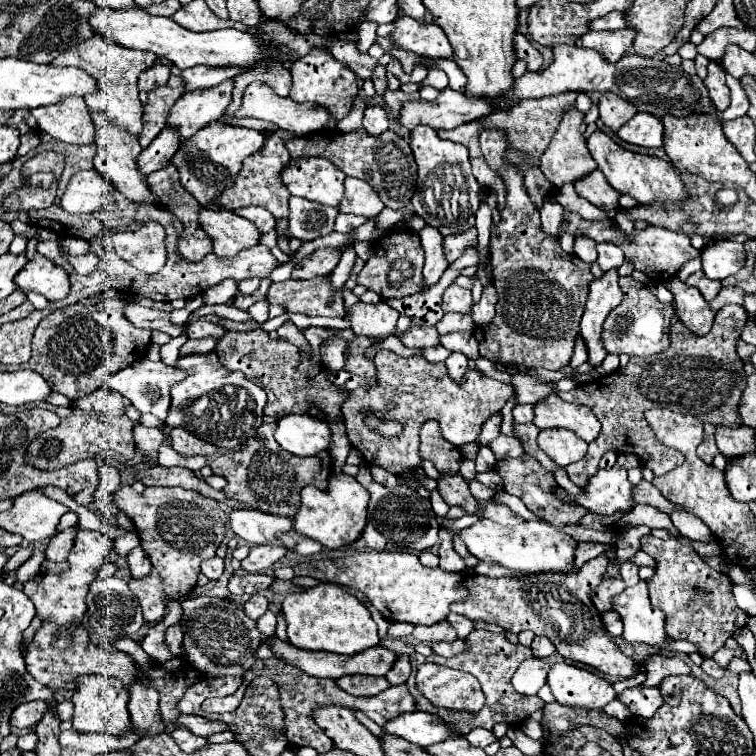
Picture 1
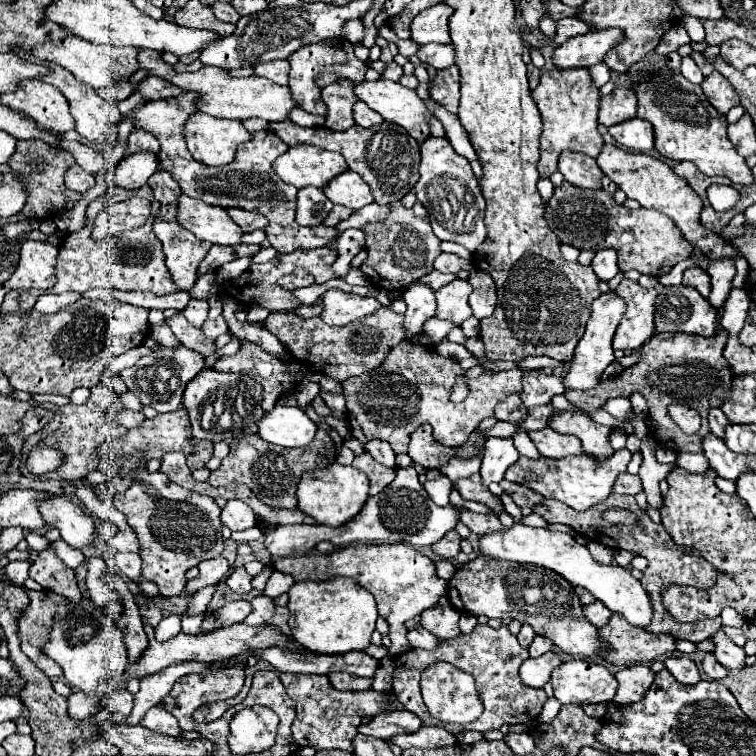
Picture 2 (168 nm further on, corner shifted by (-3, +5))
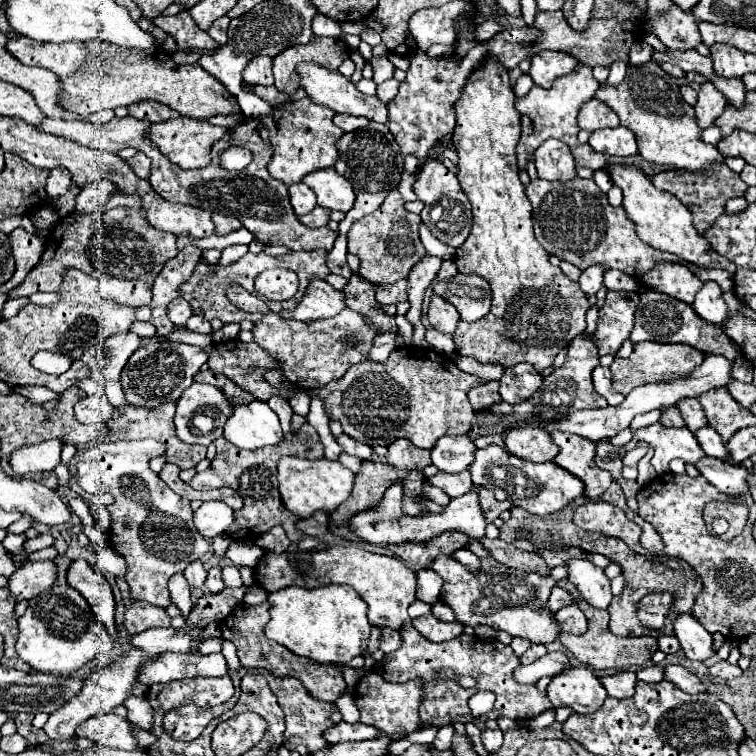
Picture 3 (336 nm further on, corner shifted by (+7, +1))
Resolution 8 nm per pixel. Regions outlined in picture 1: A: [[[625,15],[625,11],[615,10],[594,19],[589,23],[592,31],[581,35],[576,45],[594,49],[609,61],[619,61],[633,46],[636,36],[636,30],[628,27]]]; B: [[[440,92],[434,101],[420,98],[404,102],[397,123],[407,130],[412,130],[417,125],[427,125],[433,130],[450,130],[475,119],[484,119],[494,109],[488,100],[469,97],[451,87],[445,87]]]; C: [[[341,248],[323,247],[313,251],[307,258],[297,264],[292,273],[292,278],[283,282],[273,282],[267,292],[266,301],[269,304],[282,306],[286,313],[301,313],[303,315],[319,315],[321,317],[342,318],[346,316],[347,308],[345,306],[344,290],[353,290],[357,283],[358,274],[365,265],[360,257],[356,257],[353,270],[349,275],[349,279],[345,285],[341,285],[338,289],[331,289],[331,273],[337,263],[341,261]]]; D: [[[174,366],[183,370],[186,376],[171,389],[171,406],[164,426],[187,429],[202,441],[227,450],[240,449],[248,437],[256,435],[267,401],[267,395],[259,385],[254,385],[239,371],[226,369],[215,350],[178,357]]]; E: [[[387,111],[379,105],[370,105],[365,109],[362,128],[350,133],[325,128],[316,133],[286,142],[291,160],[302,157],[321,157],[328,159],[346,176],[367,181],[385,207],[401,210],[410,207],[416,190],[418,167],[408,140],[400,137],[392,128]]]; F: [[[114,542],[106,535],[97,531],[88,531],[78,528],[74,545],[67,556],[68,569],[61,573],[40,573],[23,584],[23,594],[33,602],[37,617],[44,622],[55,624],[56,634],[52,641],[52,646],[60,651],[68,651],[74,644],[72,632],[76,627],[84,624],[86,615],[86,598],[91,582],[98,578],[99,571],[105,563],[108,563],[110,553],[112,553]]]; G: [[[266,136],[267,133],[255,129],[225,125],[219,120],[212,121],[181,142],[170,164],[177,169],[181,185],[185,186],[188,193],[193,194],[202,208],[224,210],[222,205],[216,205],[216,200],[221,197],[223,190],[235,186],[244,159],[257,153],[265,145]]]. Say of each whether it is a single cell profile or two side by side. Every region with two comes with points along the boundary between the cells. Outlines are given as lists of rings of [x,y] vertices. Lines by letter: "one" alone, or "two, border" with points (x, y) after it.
A: two, border (627, 27), (615, 30), (592, 30)
B: one
C: two, border (329, 275), (302, 279), (292, 278)
D: one
E: two, border (362, 128), (374, 135), (392, 128)
F: one
G: one

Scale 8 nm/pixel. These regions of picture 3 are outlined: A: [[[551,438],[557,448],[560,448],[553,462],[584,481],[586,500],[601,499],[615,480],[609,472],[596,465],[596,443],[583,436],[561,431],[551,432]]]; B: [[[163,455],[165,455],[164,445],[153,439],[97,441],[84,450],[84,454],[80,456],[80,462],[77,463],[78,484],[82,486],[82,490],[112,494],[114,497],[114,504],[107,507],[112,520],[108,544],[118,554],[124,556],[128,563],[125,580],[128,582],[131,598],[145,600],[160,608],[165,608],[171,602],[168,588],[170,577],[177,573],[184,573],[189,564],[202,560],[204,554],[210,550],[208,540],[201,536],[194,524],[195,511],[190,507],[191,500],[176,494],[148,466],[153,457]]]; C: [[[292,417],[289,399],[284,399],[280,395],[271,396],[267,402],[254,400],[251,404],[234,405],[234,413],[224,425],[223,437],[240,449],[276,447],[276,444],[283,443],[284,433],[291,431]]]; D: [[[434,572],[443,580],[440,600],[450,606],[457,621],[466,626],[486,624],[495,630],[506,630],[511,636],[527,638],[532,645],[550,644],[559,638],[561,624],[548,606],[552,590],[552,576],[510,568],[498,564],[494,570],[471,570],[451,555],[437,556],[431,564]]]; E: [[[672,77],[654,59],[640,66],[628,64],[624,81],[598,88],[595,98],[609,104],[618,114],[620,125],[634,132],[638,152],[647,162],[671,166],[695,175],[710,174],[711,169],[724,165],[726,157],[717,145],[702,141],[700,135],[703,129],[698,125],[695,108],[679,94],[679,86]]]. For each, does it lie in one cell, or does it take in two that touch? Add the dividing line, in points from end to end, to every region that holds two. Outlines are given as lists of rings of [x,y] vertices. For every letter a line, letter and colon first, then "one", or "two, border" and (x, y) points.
A: one
B: one
C: two, border (267, 402), (267, 405), (279, 419), (279, 424), (284, 432)
D: one
E: one

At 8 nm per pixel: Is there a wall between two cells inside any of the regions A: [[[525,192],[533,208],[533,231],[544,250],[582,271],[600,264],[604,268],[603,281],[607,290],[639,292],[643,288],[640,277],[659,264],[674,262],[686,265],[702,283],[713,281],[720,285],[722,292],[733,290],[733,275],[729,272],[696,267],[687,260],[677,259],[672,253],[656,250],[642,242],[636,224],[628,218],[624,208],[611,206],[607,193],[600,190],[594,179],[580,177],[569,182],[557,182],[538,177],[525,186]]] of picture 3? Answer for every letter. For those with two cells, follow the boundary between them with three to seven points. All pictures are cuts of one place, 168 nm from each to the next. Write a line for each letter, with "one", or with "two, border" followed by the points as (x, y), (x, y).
A: two, border (604, 271), (612, 268), (619, 269), (639, 279)

